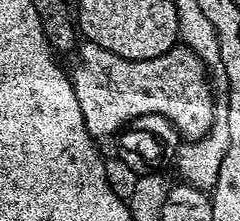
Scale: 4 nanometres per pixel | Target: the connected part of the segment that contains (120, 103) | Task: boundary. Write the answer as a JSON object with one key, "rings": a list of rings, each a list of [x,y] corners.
{"rings":[[[84,41],[79,46],[80,58],[76,66],[70,69],[70,78],[74,95],[78,99],[78,107],[82,107],[82,119],[94,139],[111,138],[120,132],[128,122],[142,115],[162,115],[179,131],[181,138],[199,139],[207,135],[214,116],[212,105],[212,89],[204,78],[206,66],[193,50],[183,44],[166,51],[166,55],[158,55],[145,61],[131,61],[114,55],[114,51],[106,51],[106,47],[98,47],[98,43]]]}

